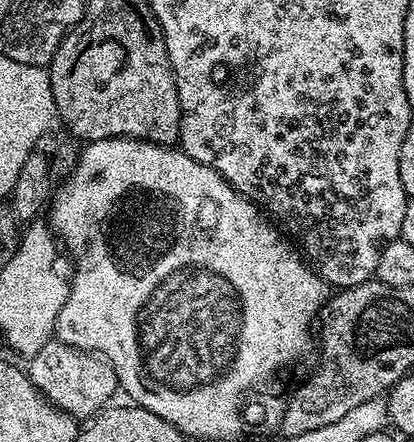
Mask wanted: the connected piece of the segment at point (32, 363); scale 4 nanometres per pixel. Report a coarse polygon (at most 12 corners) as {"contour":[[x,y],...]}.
{"contour":[[56,338],[28,357],[62,412],[92,418],[118,391],[104,356]]}

